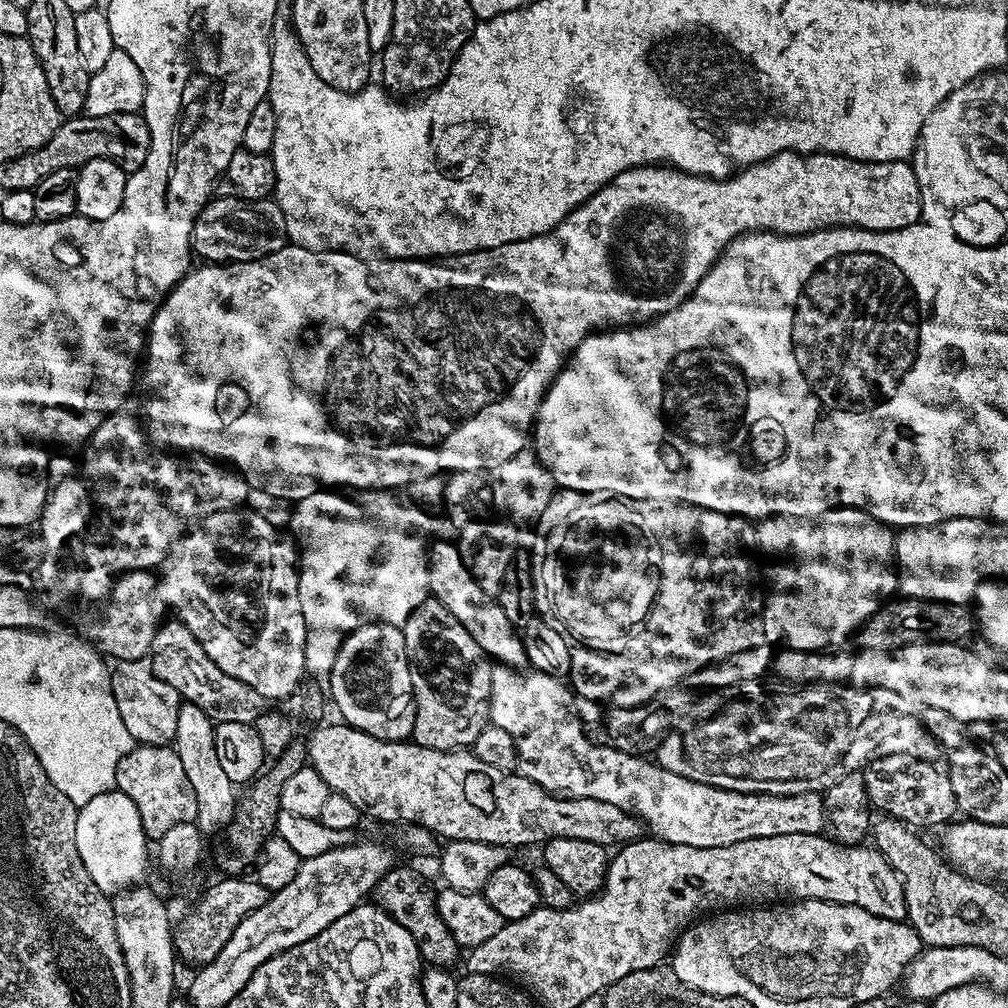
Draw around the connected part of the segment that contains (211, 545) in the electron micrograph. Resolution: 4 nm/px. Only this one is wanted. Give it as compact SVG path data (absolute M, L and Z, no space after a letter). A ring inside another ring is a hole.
M251 510L216 512L173 544L158 572L158 583L161 592L164 593L164 603L171 611L172 608L176 611L173 612L175 619L182 621L190 630L190 634L194 634L194 638L198 638L198 642L202 642L202 650L206 650L206 654L210 654L212 661L223 672L230 674L230 678L238 678L238 682L246 682L246 686L254 686L254 690L258 690L258 694L262 694L265 701L268 702L284 700L295 688L297 691L301 687L302 677L305 675L303 672L306 672L306 653L310 648L306 618L302 618L302 602L298 598L298 578L300 577L298 548L293 537L288 534L283 536L284 534L273 524L266 522L266 518L262 518L258 512Z

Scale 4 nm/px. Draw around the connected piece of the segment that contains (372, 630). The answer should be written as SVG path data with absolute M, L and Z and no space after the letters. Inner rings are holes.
M364 624L358 630L347 633L340 643L340 649L334 658L332 672L326 678L326 684L330 689L331 703L333 700L337 710L340 711L339 719L351 728L357 728L374 738L383 740L407 741L411 737L416 717L416 700L412 696L404 634L397 625Z

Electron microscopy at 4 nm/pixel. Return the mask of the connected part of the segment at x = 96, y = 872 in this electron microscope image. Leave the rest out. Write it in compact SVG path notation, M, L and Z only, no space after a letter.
M118 790L98 794L98 798L90 798L90 802L79 805L76 813L76 845L78 854L82 858L82 866L86 866L86 874L94 878L94 886L105 894L115 893L117 890L128 890L139 885L148 868L148 860L140 856L136 849L136 832L138 836L138 817L134 805L129 804L126 794Z

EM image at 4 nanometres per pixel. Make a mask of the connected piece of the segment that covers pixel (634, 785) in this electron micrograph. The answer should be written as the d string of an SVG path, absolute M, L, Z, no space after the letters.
M503 666L492 669L492 689L488 699L490 723L510 734L512 745L516 747L519 775L532 780L546 791L568 798L594 798L598 802L610 802L618 806L618 810L631 812L637 820L642 821L645 829L655 839L695 848L730 846L734 842L778 834L820 834L825 831L824 797L821 793L765 796L758 792L731 792L725 788L715 788L709 784L694 782L690 778L682 778L651 759L622 754L611 746L599 748L588 741L584 724L576 713L575 702L577 703L573 689L559 676L535 670L523 672Z

